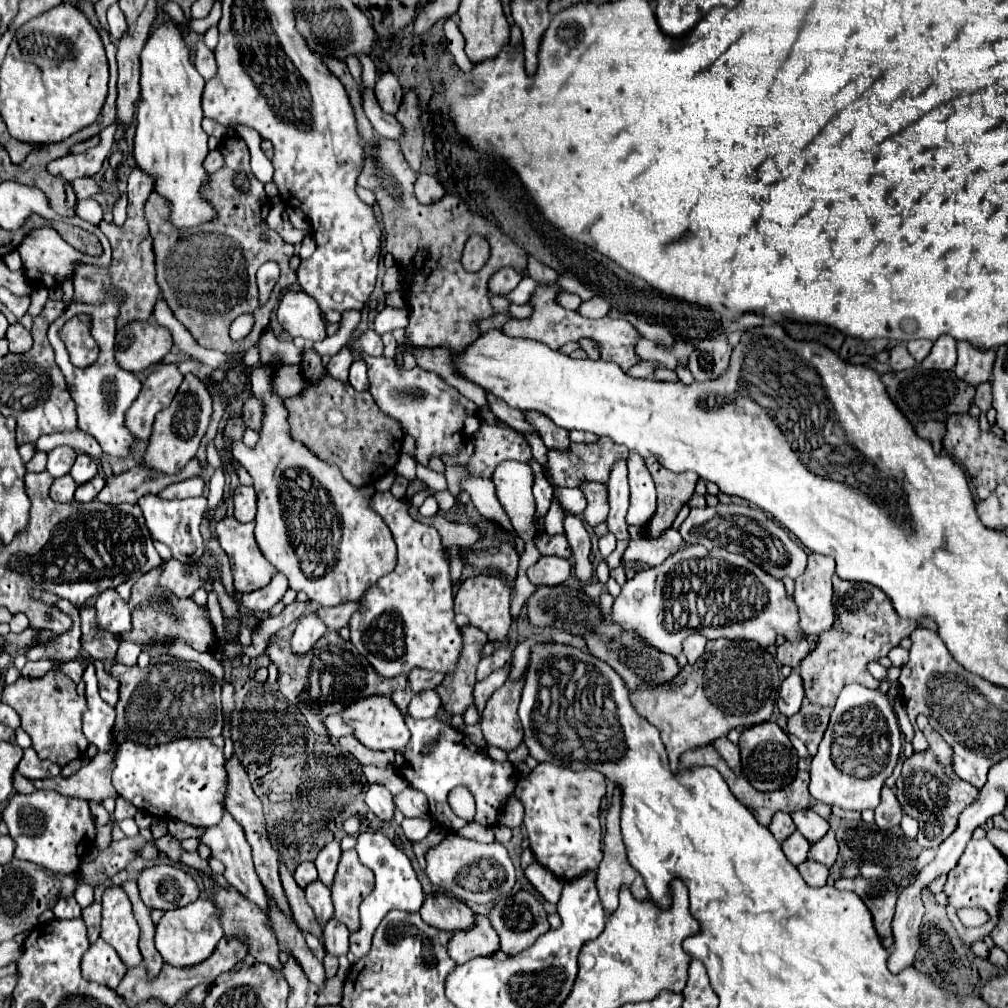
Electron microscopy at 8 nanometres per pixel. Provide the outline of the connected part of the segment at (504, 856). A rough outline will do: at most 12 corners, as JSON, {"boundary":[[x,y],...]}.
{"boundary":[[448,833],[426,875],[466,903],[510,895],[514,865],[498,841]]}

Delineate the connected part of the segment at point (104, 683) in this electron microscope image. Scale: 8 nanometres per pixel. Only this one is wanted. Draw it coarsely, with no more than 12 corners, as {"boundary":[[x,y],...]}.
{"boundary":[[94,661],[102,699],[116,705],[118,681]]}

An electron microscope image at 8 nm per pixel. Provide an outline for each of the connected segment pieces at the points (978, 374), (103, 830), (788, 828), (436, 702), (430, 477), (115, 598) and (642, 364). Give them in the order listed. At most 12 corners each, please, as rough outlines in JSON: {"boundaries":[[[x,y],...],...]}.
{"boundaries":[[[958,343],[954,373],[972,385],[992,375],[996,351]],[[110,825],[96,827],[96,849],[112,843]],[[774,813],[768,829],[782,843],[796,831],[788,813]],[[436,691],[412,697],[406,711],[412,719],[434,717],[440,709]],[[416,463],[416,477],[432,490],[447,489],[444,474]],[[114,589],[98,595],[98,629],[132,629],[128,603]],[[640,361],[627,374],[647,378],[659,367],[657,361]]]}

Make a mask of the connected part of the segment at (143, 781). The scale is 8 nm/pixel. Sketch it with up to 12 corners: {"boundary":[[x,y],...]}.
{"boundary":[[210,739],[114,747],[136,809],[218,825],[226,759]]}

